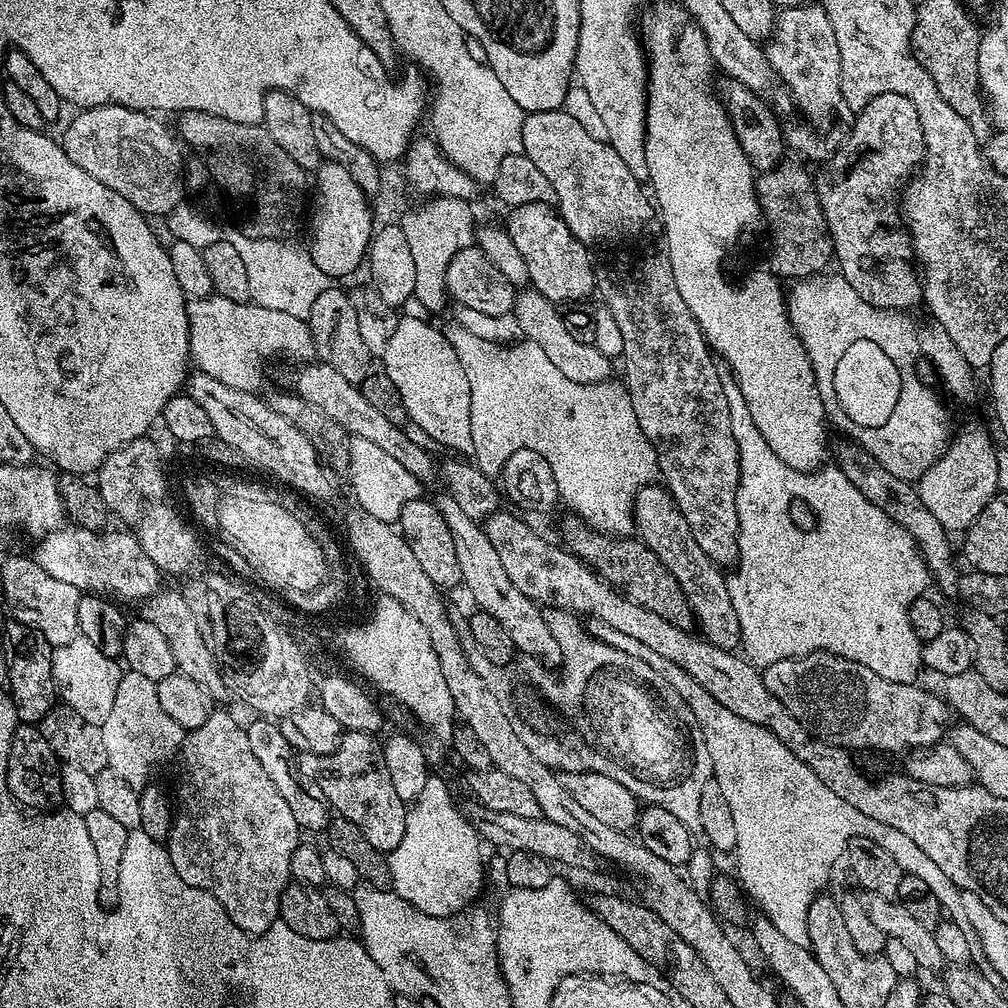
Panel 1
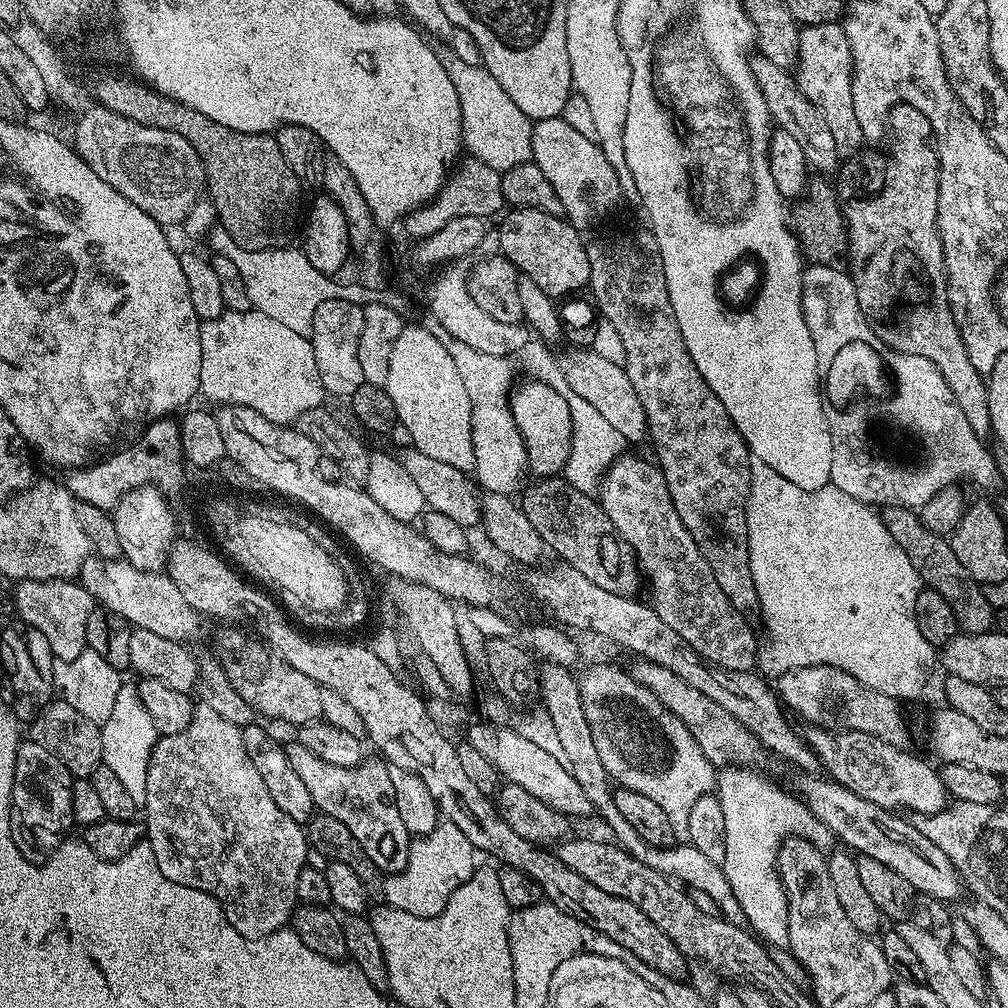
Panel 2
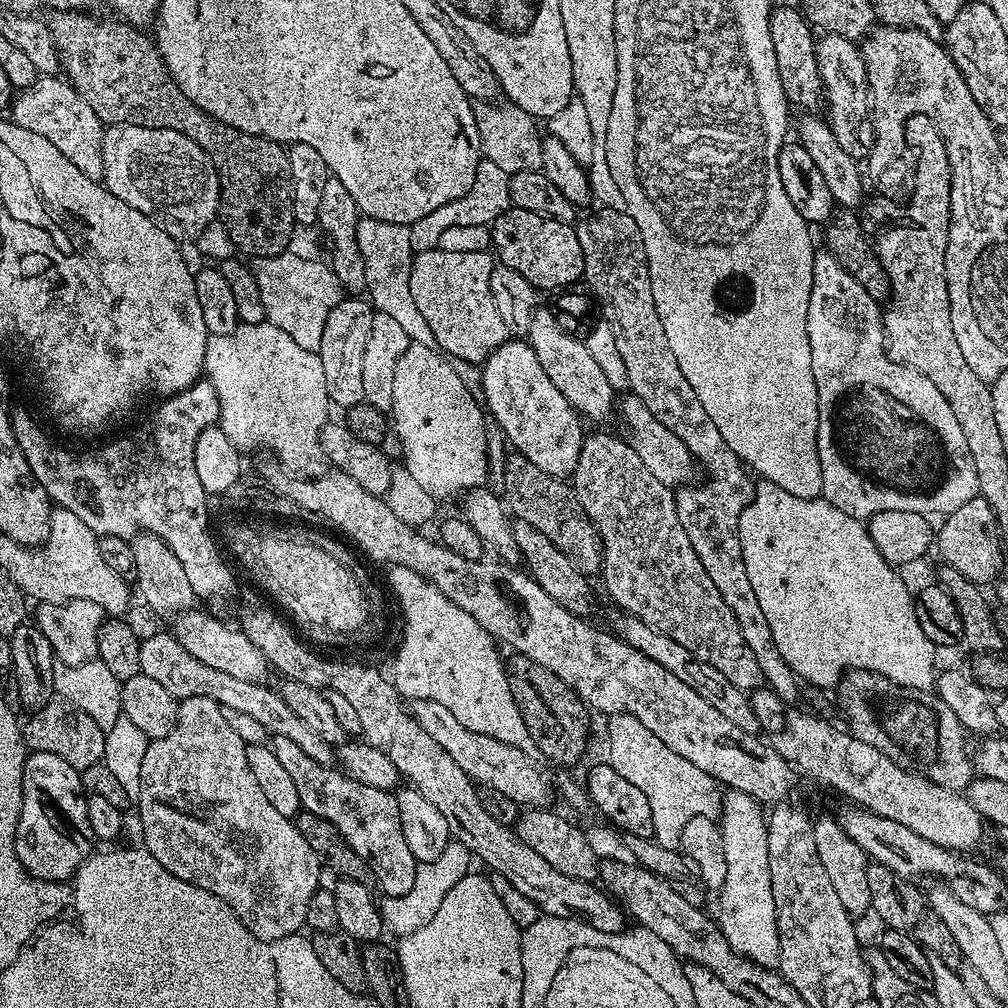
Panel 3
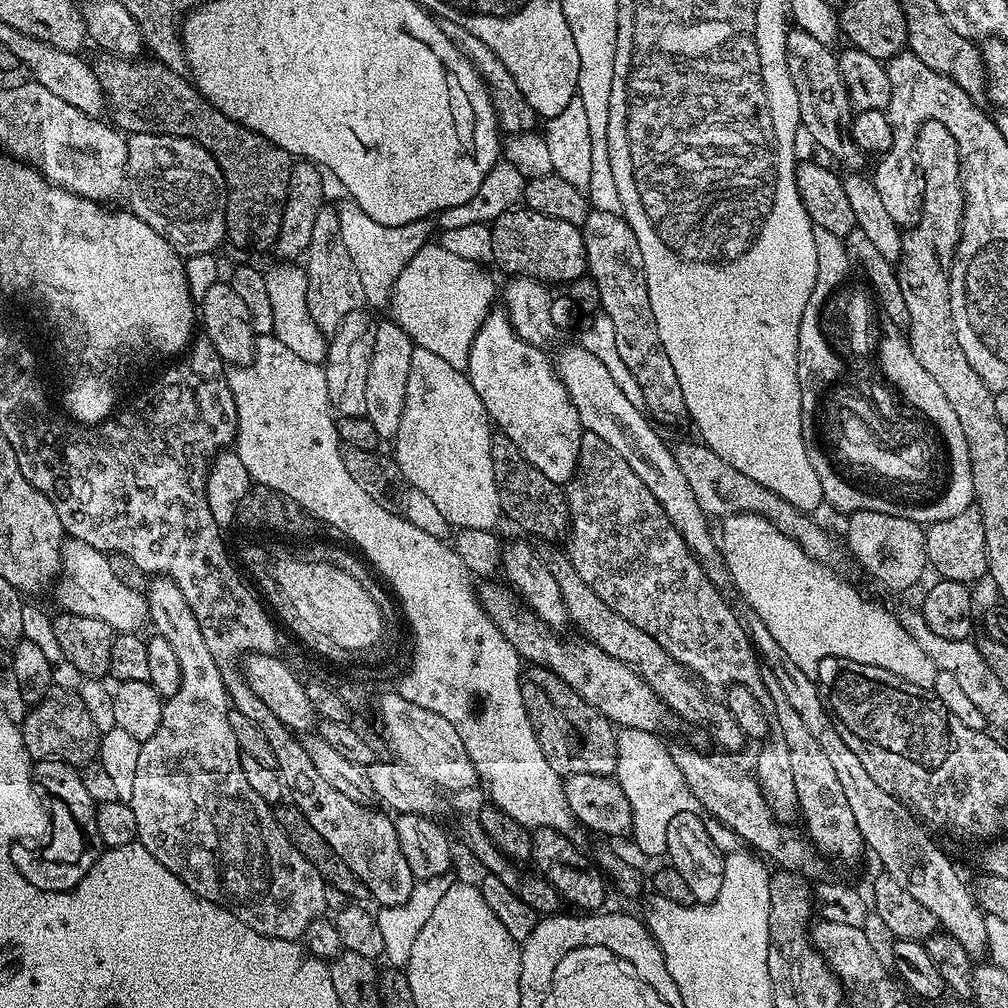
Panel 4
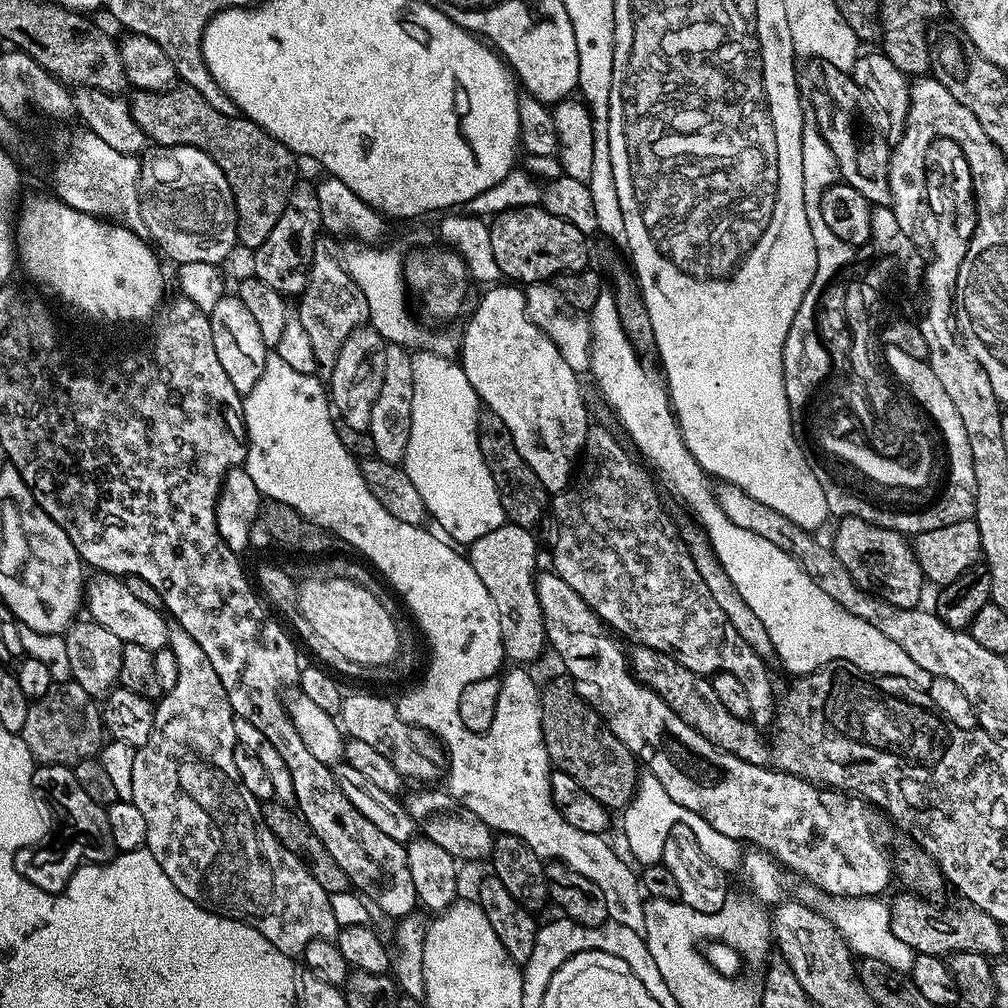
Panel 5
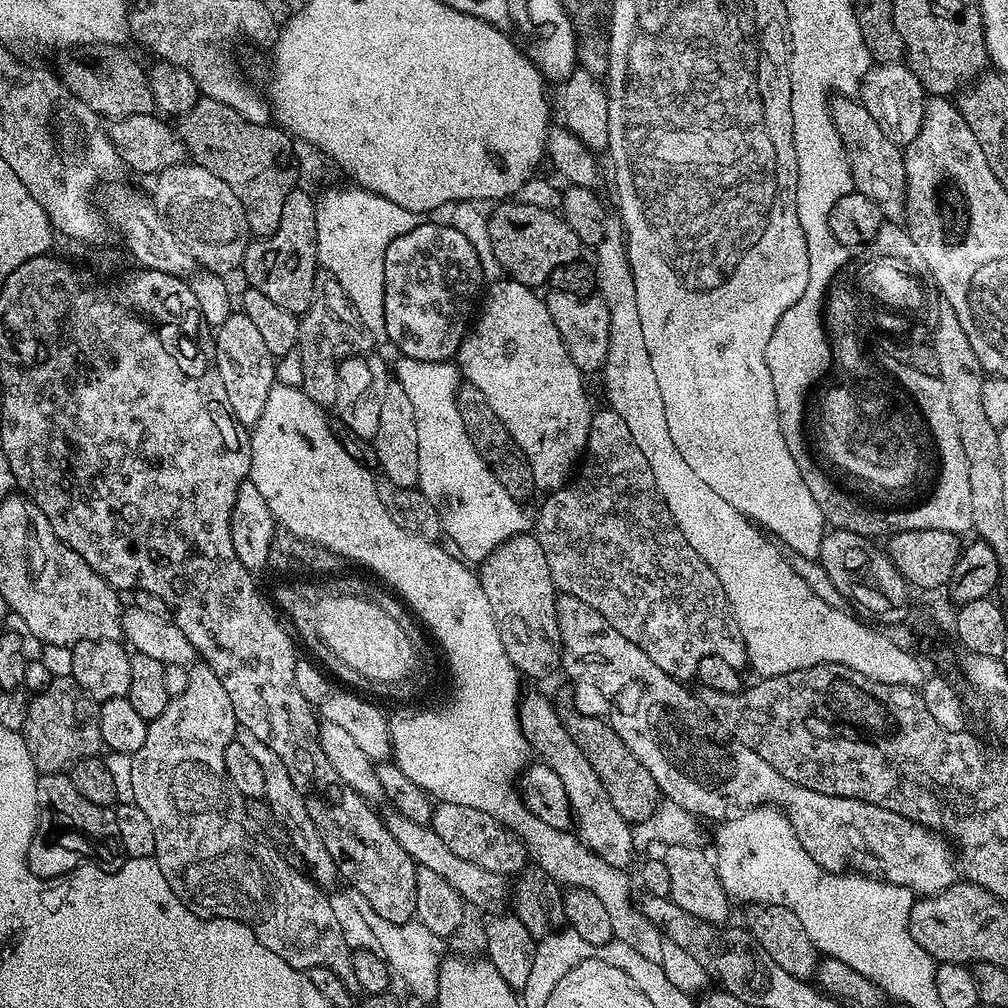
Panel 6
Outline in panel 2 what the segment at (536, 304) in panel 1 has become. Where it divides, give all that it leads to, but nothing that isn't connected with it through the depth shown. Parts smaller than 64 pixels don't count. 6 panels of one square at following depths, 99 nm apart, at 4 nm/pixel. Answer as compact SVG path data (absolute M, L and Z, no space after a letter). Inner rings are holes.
M576 348L560 360L560 370L570 390L578 394L578 398L590 402L590 406L594 406L594 410L598 410L598 414L602 414L602 418L606 418L606 422L610 422L610 426L614 426L614 430L618 430L618 434L622 434L622 438L629 445L640 444L643 440L645 443L649 439L646 410L626 374L623 363L615 364L610 362L610 358L602 358L597 352L584 348Z

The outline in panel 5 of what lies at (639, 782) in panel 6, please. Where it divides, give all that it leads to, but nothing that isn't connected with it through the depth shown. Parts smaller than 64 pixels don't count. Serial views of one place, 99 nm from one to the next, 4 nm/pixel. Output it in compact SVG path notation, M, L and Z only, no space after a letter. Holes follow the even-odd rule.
M560 674L557 680L543 685L540 693L542 734L548 759L559 771L570 774L602 806L610 810L623 810L632 803L638 779L638 761L625 744L608 729L599 711L595 712L580 697L581 689L575 680Z

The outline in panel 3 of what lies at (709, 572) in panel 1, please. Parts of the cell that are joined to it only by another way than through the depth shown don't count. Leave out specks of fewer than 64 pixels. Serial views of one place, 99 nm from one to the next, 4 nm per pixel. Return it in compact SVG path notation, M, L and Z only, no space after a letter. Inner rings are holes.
M608 432L585 435L578 454L578 466L570 473L570 483L576 489L582 510L600 536L604 588L609 598L620 607L619 611L636 616L646 622L646 626L654 626L654 630L674 638L674 642L686 646L690 654L714 666L714 670L734 682L734 686L745 690L761 687L758 658L754 658L750 646L746 646L746 638L742 638L742 630L734 614L730 614L730 606L726 606L722 594L718 594L714 582L710 582L710 574L706 574L706 566L698 562L694 546L690 546L690 538L686 538L686 530L682 530L682 522L678 522L673 489L658 482L658 478L646 470L631 443Z

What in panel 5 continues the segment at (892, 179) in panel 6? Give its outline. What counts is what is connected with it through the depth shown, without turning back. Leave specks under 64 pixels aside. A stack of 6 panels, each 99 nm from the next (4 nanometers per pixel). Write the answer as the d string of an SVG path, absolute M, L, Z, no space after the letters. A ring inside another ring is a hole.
M812 58L805 64L808 65L805 68L803 65L802 68L802 84L806 89L810 116L820 128L822 138L826 138L830 150L834 150L834 158L838 158L840 180L854 186L854 190L858 190L858 194L862 194L862 198L866 198L873 206L891 205L892 191L890 190L890 174L888 173L888 163L892 157L890 144L884 141L884 136L880 132L876 132L872 136L871 126L864 121L864 99L866 99L864 89L853 82L851 75L841 65L831 60Z

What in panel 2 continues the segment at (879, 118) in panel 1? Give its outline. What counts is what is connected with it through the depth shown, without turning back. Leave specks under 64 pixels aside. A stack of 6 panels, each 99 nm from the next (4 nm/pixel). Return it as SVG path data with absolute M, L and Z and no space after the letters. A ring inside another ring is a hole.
M896 104L892 108L890 117L890 132L892 128L892 156L887 156L884 152L868 152L869 150L861 150L855 154L849 155L843 161L842 167L839 169L838 175L834 180L836 197L840 200L840 209L844 215L844 221L848 227L848 254L846 257L847 267L850 269L850 275L854 282L854 290L858 294L858 302L860 308L864 312L864 317L868 320L869 326L872 327L872 333L878 338L882 338L882 342L886 342L886 346L890 346L895 352L905 352L906 354L914 354L926 358L929 362L940 371L942 378L946 378L946 386L950 386L950 390L956 399L956 407L959 415L962 417L963 423L974 434L981 438L987 437L992 431L992 423L990 422L990 406L988 405L988 386L985 377L981 376L978 370L974 370L974 366L970 366L970 358L966 354L966 346L960 337L952 307L948 302L947 291L942 288L942 273L944 271L944 251L942 250L942 238L938 230L938 182L940 181L940 159L936 153L936 142L932 139L932 127L926 118L926 114L922 114L922 110L914 110L914 106L909 104Z

